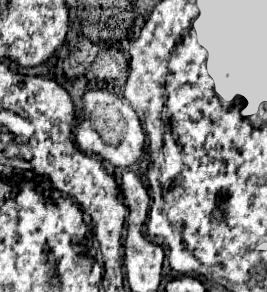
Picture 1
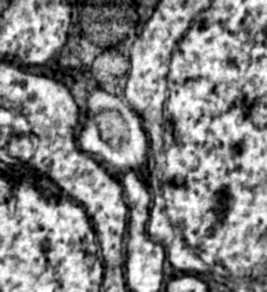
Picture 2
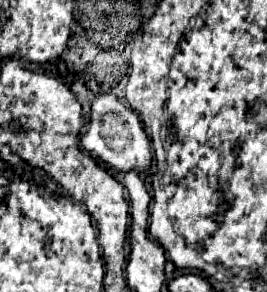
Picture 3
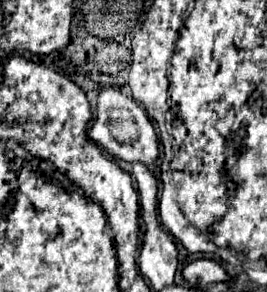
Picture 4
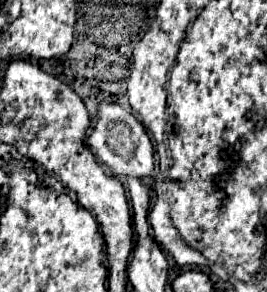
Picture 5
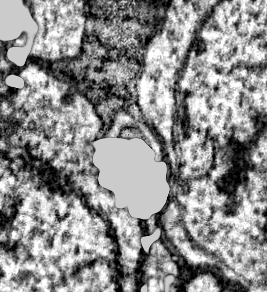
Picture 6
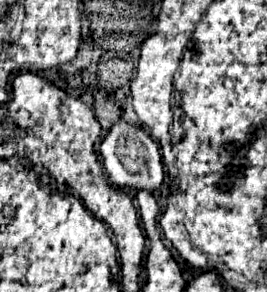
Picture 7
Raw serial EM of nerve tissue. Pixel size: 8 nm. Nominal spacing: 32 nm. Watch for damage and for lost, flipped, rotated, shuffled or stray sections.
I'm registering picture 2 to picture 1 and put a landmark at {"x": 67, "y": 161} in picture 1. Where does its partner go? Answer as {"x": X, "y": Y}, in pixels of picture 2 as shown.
{"x": 67, "y": 161}

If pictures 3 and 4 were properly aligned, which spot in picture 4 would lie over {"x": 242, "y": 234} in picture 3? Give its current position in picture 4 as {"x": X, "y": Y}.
{"x": 251, "y": 218}

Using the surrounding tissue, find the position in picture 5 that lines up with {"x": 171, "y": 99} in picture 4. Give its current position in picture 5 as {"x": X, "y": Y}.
{"x": 168, "y": 111}

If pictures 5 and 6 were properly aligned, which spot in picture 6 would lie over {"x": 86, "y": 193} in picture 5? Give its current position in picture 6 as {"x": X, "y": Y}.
{"x": 96, "y": 197}

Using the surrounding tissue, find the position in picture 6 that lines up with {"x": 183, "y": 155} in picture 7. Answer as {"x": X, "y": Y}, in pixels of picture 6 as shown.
{"x": 186, "y": 153}

